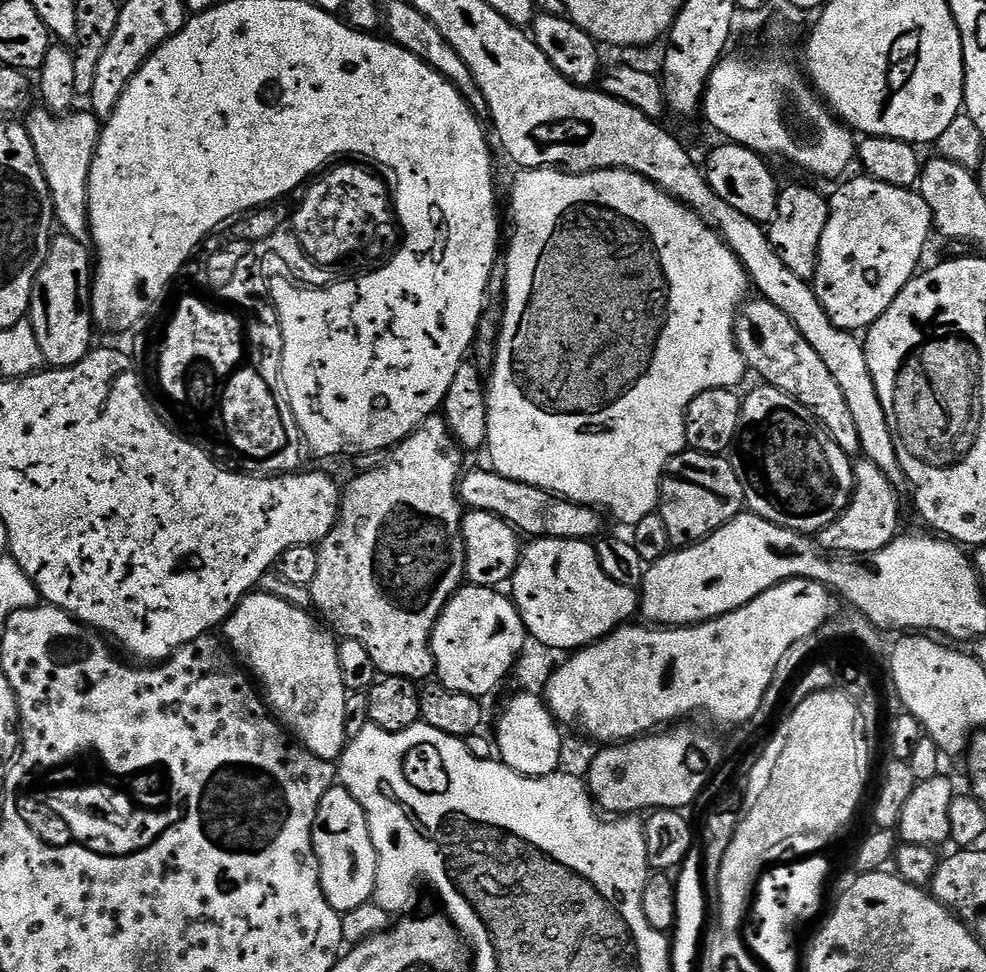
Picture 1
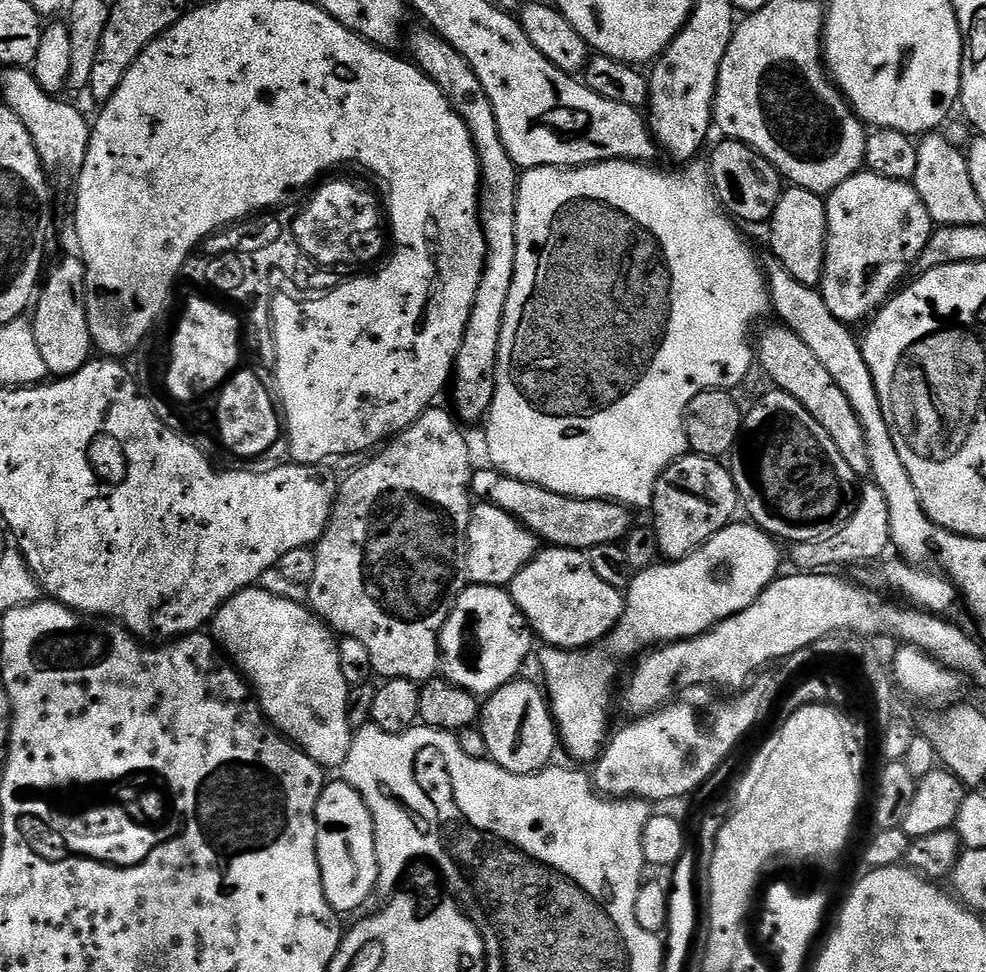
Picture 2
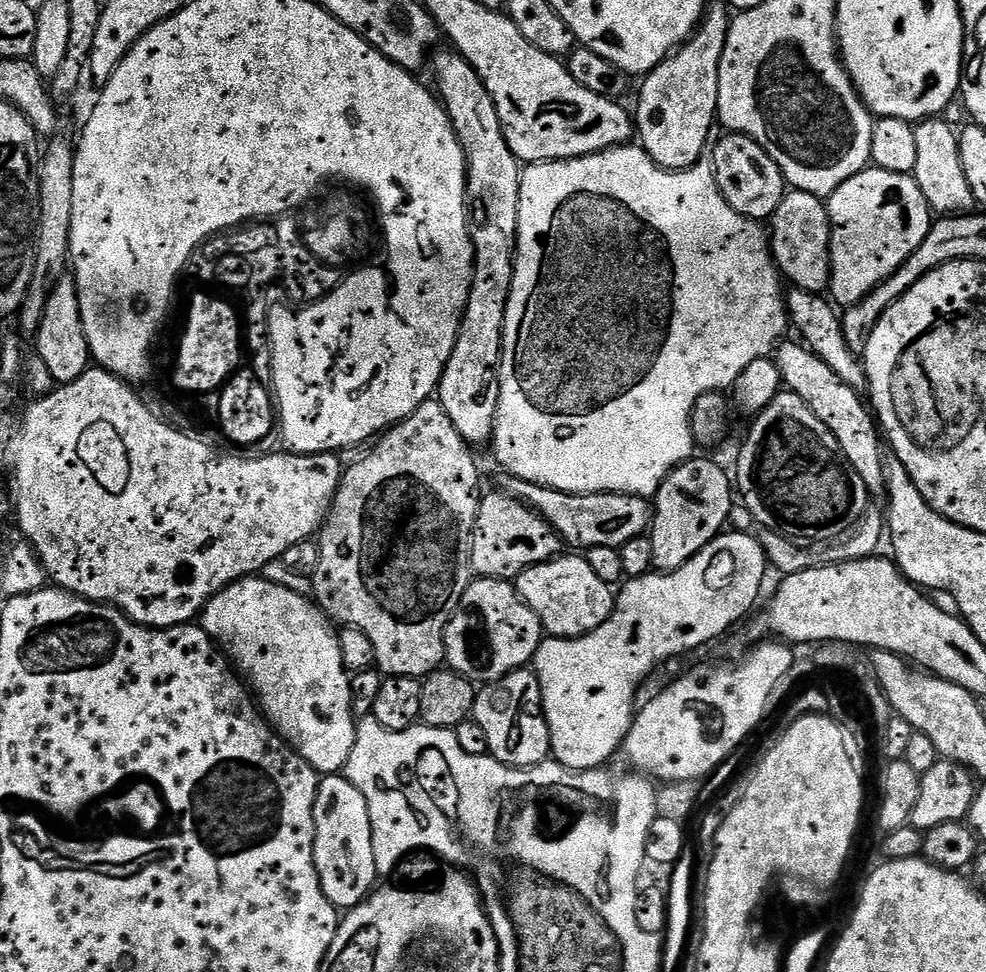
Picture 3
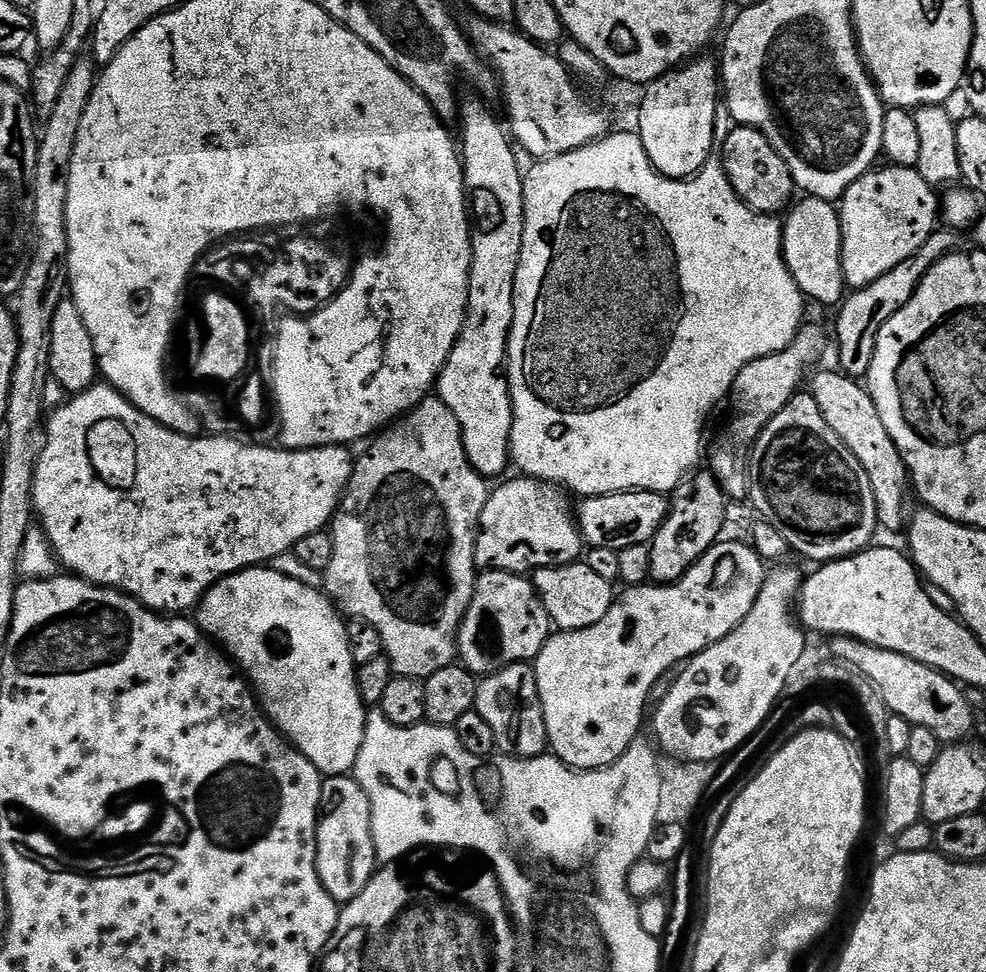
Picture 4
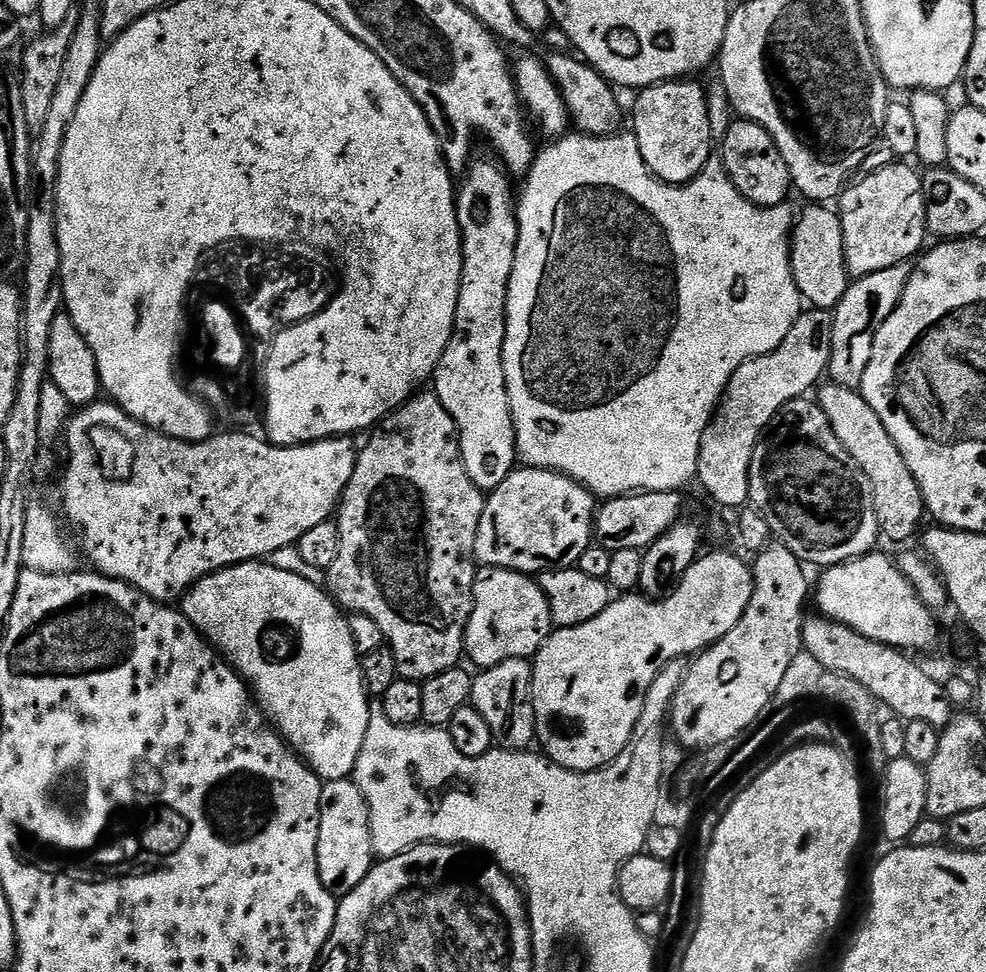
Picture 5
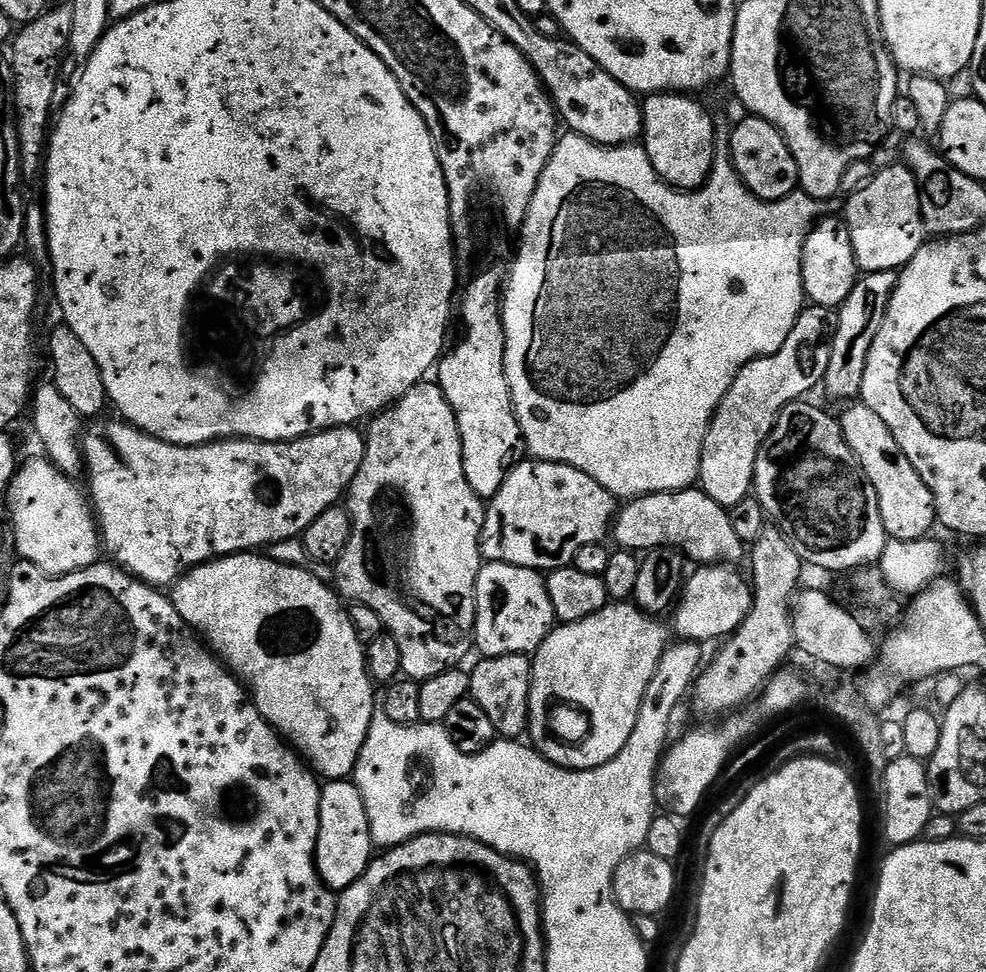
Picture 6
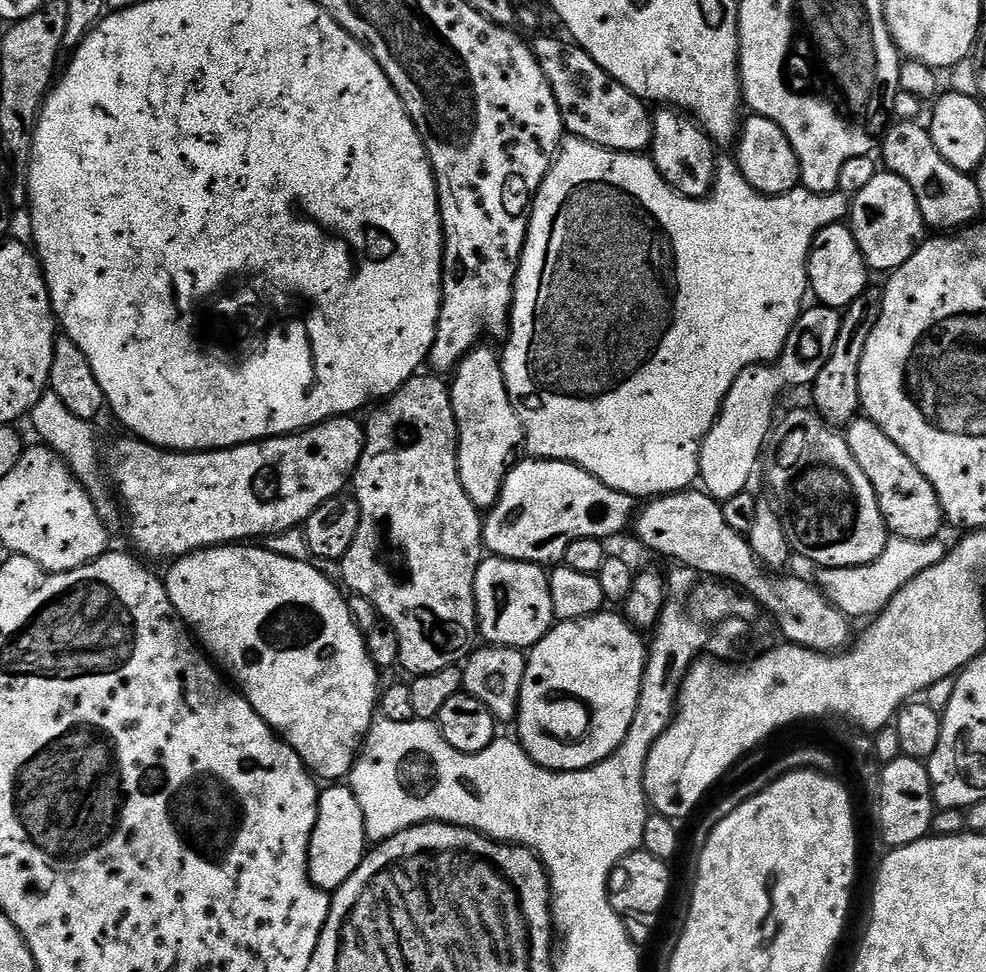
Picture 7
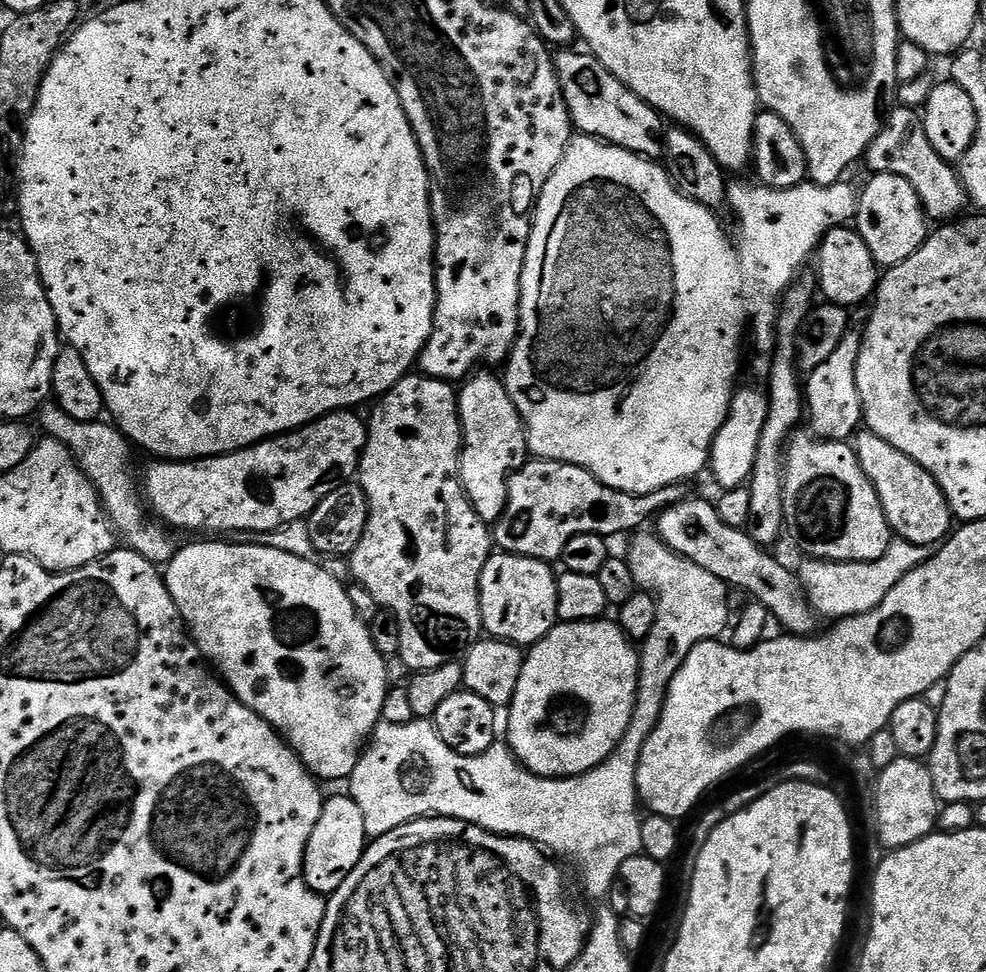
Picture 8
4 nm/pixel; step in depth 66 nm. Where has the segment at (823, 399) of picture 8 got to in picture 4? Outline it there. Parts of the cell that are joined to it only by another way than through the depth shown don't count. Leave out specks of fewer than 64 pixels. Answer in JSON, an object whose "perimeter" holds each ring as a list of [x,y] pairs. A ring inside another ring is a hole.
{"perimeter":[[[937,230],[930,234],[930,238],[906,262],[898,262],[894,270],[882,274],[870,286],[849,291],[839,305],[840,313],[836,316],[836,338],[834,334],[834,352],[840,355],[839,371],[853,378],[867,377],[870,370],[870,362],[874,358],[874,346],[876,335],[882,330],[882,326],[894,313],[906,306],[910,298],[916,293],[916,287],[922,282],[922,278],[938,263],[943,256],[957,251],[961,247],[961,233],[956,230]]]}

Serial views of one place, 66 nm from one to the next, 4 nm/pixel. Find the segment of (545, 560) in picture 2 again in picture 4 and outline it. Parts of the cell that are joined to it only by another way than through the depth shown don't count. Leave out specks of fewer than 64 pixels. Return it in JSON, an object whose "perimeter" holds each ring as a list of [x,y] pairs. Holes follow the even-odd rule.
{"perimeter":[[[583,562],[557,568],[540,568],[531,577],[531,582],[540,596],[542,606],[546,606],[546,614],[562,632],[582,630],[586,626],[594,626],[594,622],[602,622],[602,618],[606,618],[606,610],[610,610],[614,603],[613,581],[594,574],[594,570],[590,570],[590,566]]]}

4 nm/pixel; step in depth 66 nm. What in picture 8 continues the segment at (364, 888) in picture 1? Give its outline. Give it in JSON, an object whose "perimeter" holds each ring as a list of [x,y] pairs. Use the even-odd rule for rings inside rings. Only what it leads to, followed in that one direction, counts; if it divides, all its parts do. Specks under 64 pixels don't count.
{"perimeter":[[[329,795],[324,802],[324,809],[318,818],[318,826],[314,826],[314,834],[310,834],[310,842],[306,846],[304,855],[304,881],[321,894],[331,894],[346,882],[346,874],[358,866],[366,847],[366,826],[362,822],[362,810],[358,810],[358,802],[354,802],[351,795]]]}

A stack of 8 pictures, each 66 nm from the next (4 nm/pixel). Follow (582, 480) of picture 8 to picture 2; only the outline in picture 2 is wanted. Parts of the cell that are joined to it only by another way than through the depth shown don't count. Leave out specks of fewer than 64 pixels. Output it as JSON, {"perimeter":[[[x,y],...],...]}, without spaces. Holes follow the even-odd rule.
{"perimeter":[[[483,502],[473,507],[468,531],[468,579],[472,584],[489,584],[495,588],[511,585],[537,551],[535,533],[525,524],[519,524],[506,510]]]}

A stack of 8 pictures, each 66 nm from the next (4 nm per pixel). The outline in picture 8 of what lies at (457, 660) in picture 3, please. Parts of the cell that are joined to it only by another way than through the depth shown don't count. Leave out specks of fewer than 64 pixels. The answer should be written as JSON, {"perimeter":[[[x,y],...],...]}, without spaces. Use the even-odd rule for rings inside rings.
{"perimeter":[[[497,551],[480,571],[480,613],[489,637],[517,646],[531,646],[558,623],[557,573],[543,560]]]}

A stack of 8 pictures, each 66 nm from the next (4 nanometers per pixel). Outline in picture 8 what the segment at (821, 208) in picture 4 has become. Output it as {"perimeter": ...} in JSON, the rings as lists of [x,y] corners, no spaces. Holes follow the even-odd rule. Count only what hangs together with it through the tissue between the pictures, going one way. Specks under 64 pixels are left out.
{"perimeter":[[[832,226],[828,231],[823,233],[820,241],[820,247],[815,249],[814,264],[816,260],[815,283],[818,285],[818,292],[824,295],[823,299],[829,304],[837,304],[847,310],[855,309],[863,300],[871,301],[876,291],[876,285],[879,284],[882,275],[881,269],[876,263],[874,254],[870,254],[870,246],[852,226]]]}

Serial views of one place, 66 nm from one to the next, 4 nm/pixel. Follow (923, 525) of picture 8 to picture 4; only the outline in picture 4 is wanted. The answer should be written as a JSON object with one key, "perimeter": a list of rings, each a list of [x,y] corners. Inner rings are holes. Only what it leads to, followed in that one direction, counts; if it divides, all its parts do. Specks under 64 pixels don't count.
{"perimeter":[[[839,370],[820,372],[812,380],[810,395],[818,402],[818,410],[822,410],[822,418],[838,434],[838,438],[862,462],[862,470],[866,470],[866,478],[870,478],[870,490],[874,490],[874,506],[876,522],[881,529],[896,532],[905,527],[904,503],[910,496],[910,477],[908,467],[900,456],[898,446],[890,438],[886,426],[882,426],[882,418],[878,414],[878,406],[874,406],[872,396],[863,383],[853,377],[844,375]]]}

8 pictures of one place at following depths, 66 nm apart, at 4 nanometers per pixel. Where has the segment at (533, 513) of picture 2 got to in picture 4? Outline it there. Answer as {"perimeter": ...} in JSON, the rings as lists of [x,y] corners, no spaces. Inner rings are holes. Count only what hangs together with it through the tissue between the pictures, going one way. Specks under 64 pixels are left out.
{"perimeter":[[[608,490],[579,501],[575,522],[580,529],[581,541],[588,548],[609,548],[620,552],[626,546],[648,544],[668,517],[669,501],[660,490]]]}

